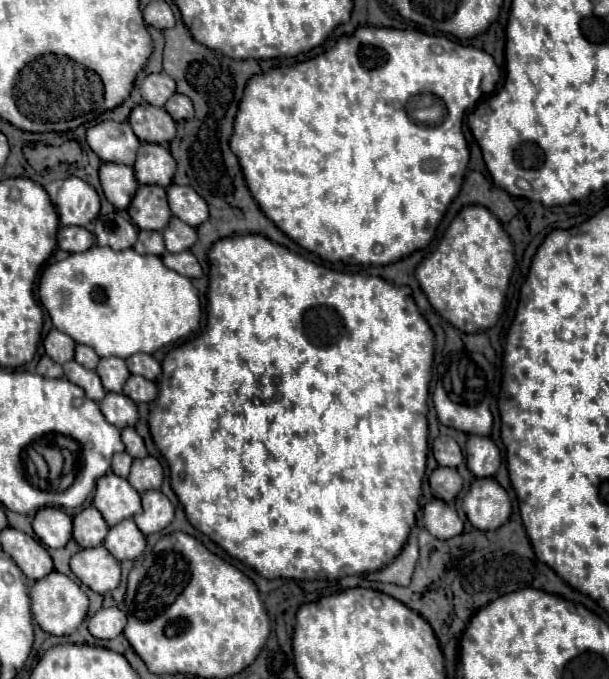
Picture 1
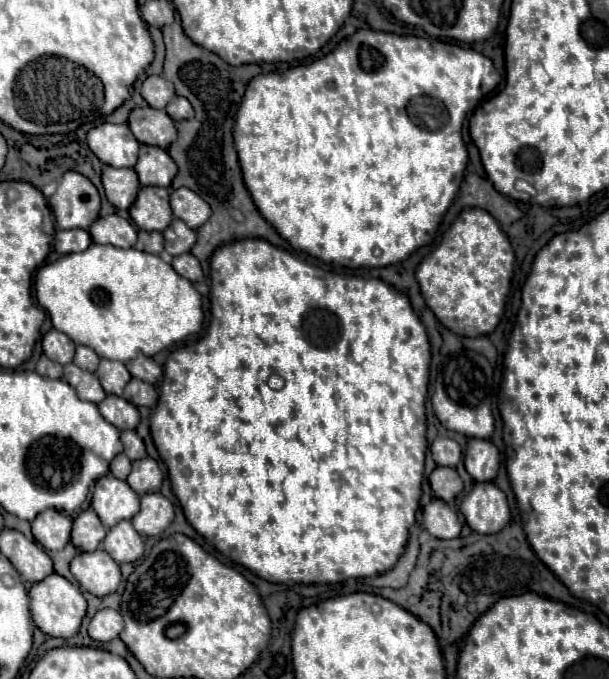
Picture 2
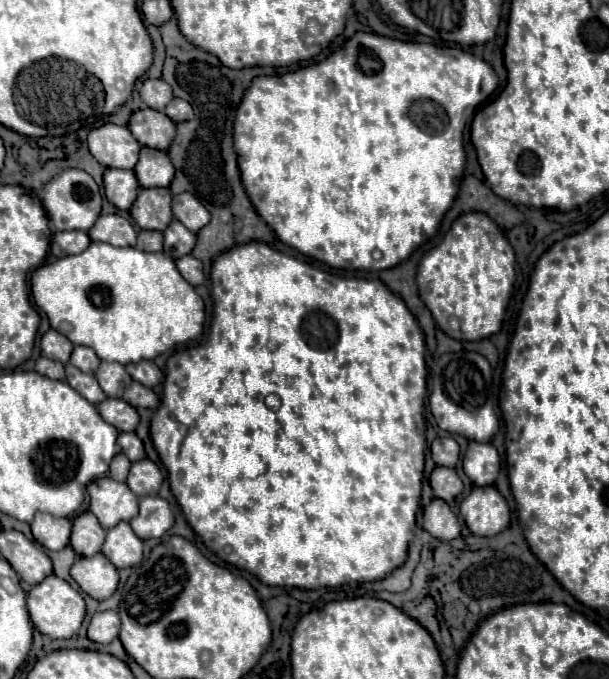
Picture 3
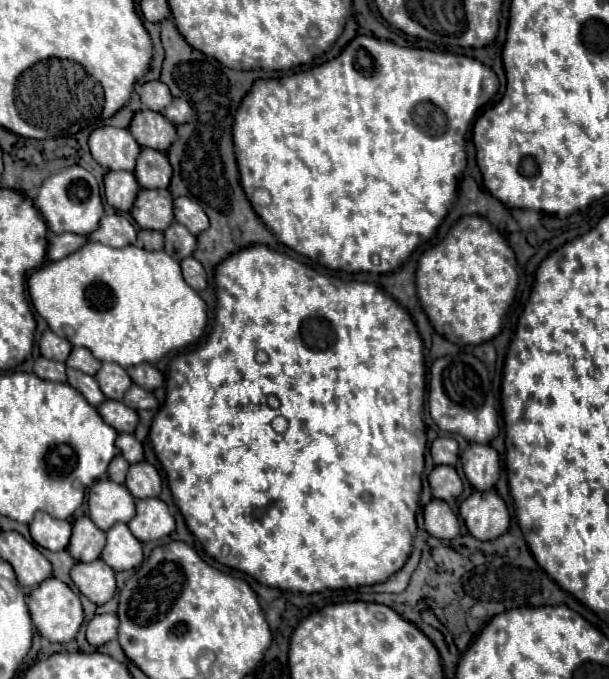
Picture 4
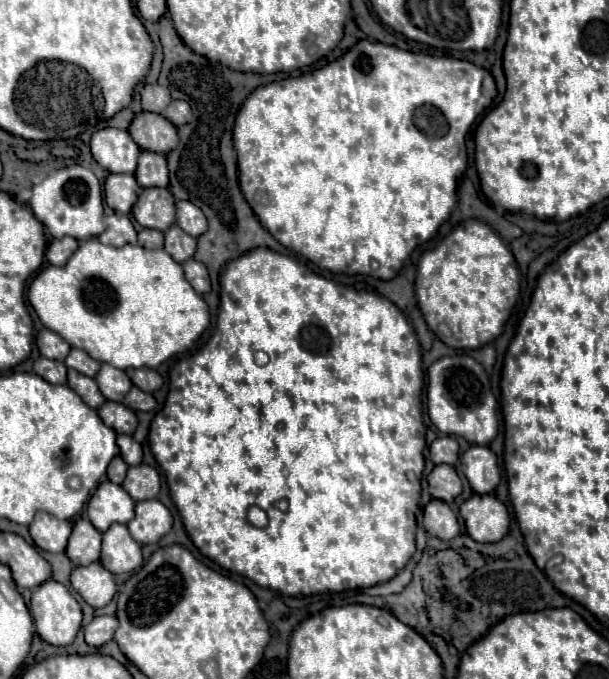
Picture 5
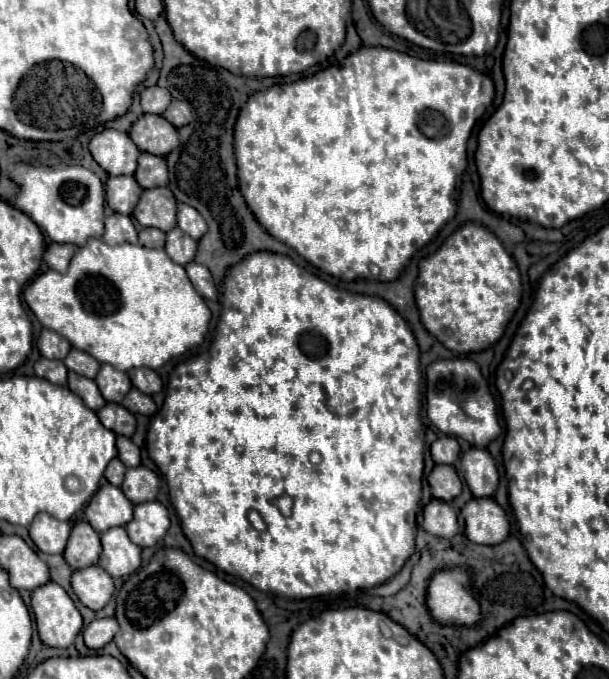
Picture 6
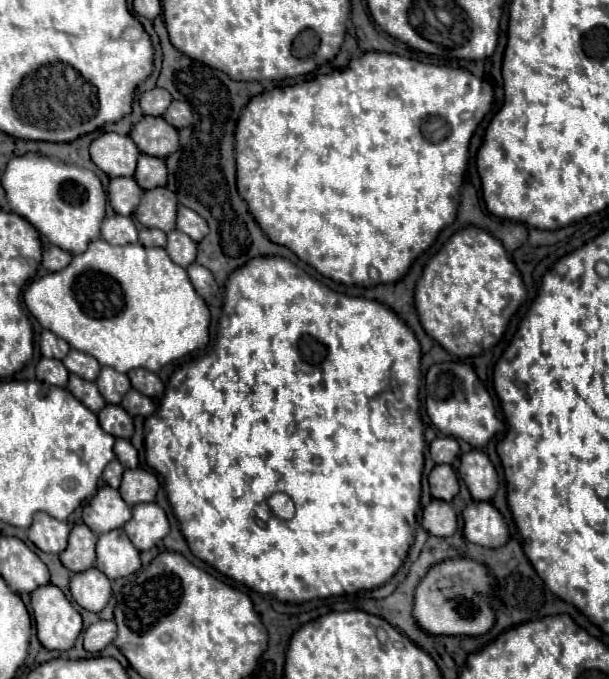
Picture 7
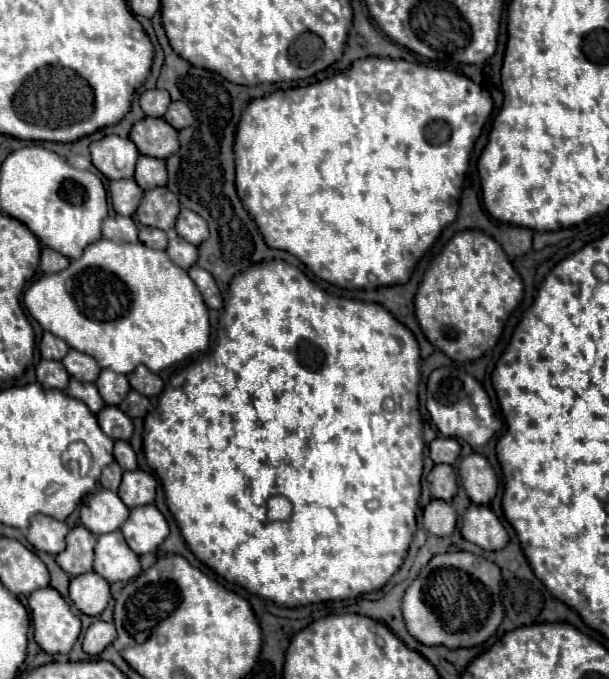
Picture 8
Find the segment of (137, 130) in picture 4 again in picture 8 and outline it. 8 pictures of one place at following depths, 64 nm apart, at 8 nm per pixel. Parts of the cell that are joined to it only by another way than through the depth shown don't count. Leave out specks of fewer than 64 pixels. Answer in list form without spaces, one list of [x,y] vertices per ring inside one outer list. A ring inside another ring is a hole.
[[[142,118],[132,126],[130,138],[140,154],[154,158],[168,158],[180,148],[178,130],[174,130],[164,118]]]

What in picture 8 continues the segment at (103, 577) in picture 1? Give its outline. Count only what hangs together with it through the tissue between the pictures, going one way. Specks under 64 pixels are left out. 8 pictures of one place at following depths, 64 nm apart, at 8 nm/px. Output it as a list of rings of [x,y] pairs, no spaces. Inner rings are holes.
[[[96,572],[74,576],[70,580],[70,598],[80,612],[100,616],[110,602],[110,584]]]

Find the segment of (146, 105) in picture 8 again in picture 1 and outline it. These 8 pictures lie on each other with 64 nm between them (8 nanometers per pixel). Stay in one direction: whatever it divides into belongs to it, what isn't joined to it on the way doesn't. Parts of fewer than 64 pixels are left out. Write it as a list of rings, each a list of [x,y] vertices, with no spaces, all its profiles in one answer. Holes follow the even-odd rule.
[[[160,72],[160,74],[148,74],[140,86],[142,98],[152,106],[164,106],[166,100],[176,92],[176,82]]]

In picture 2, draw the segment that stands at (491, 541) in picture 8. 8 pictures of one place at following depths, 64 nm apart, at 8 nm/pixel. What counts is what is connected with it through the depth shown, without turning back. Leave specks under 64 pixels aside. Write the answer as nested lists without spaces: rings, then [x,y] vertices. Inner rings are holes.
[[[476,482],[464,496],[460,512],[466,516],[468,526],[480,534],[494,534],[510,520],[506,494],[494,482]]]

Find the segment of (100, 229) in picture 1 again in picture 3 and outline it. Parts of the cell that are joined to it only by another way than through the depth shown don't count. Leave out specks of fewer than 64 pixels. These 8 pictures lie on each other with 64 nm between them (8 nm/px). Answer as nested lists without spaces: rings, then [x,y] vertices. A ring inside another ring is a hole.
[[[118,214],[100,216],[96,224],[88,230],[88,236],[94,242],[106,242],[112,246],[134,246],[136,244],[134,226]]]

